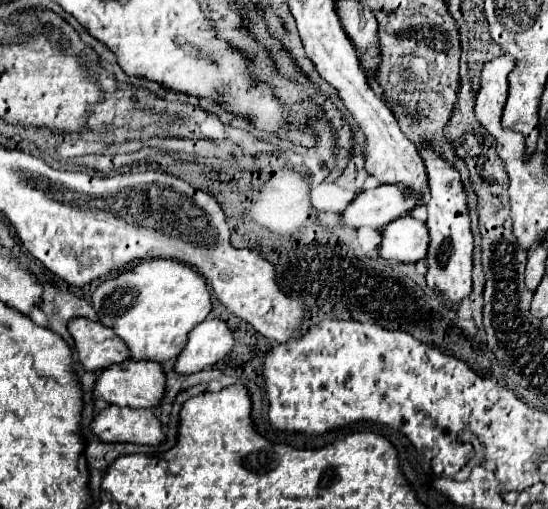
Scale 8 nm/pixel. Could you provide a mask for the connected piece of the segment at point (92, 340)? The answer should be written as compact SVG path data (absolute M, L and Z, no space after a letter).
M71 319L69 333L75 339L75 349L81 357L85 371L103 371L113 363L123 363L129 359L129 349L113 333L113 329L103 327L99 321L89 319Z

